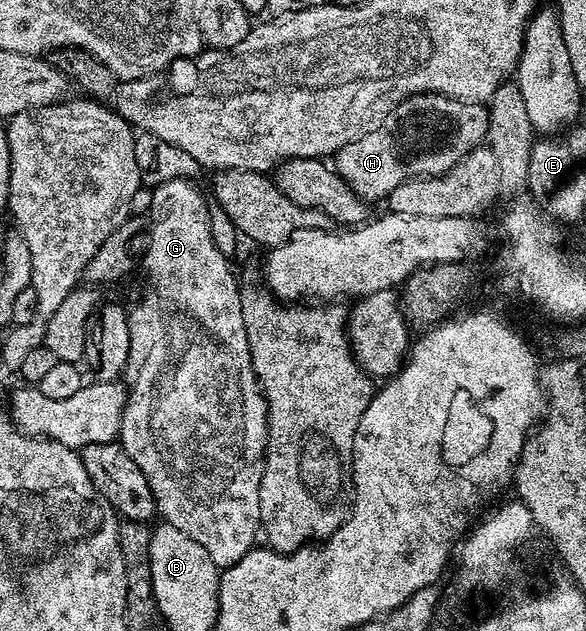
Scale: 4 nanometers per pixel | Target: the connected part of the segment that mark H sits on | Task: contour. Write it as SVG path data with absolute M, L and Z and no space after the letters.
M415 93L395 105L383 121L368 133L362 134L356 141L351 141L334 155L334 168L346 184L356 192L363 201L383 202L402 183L413 177L441 177L472 149L481 148L488 136L488 110L475 101L458 101L441 93Z

